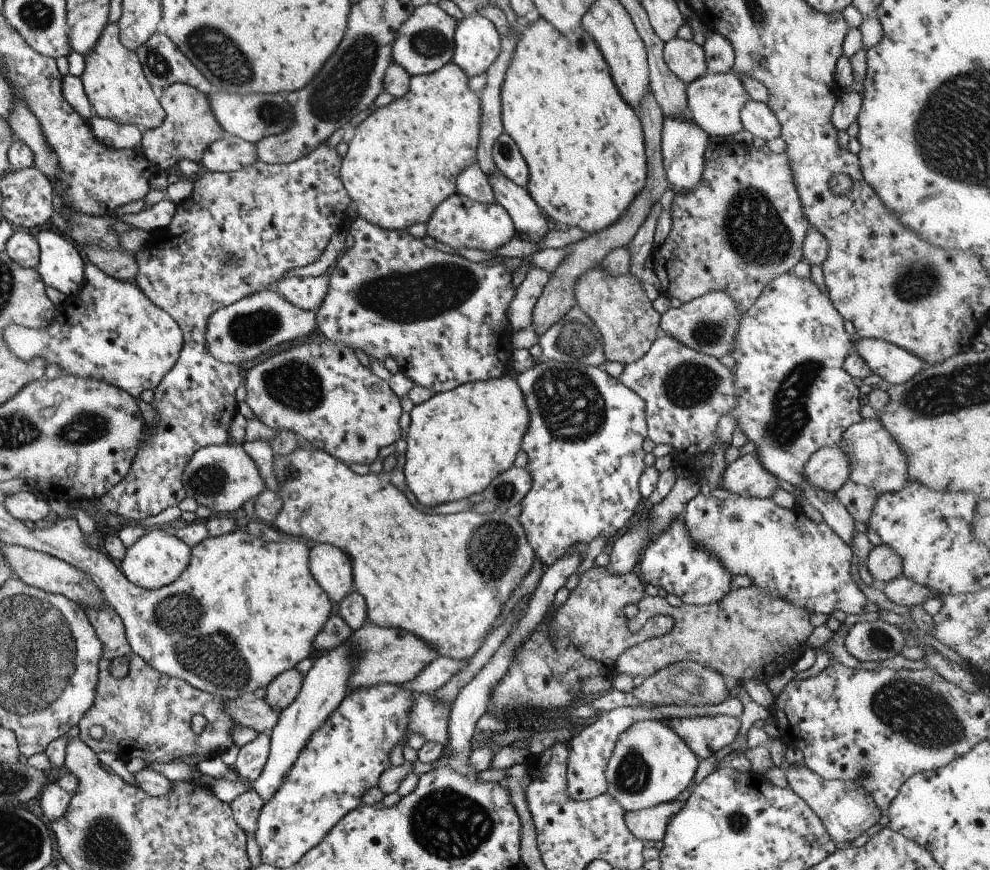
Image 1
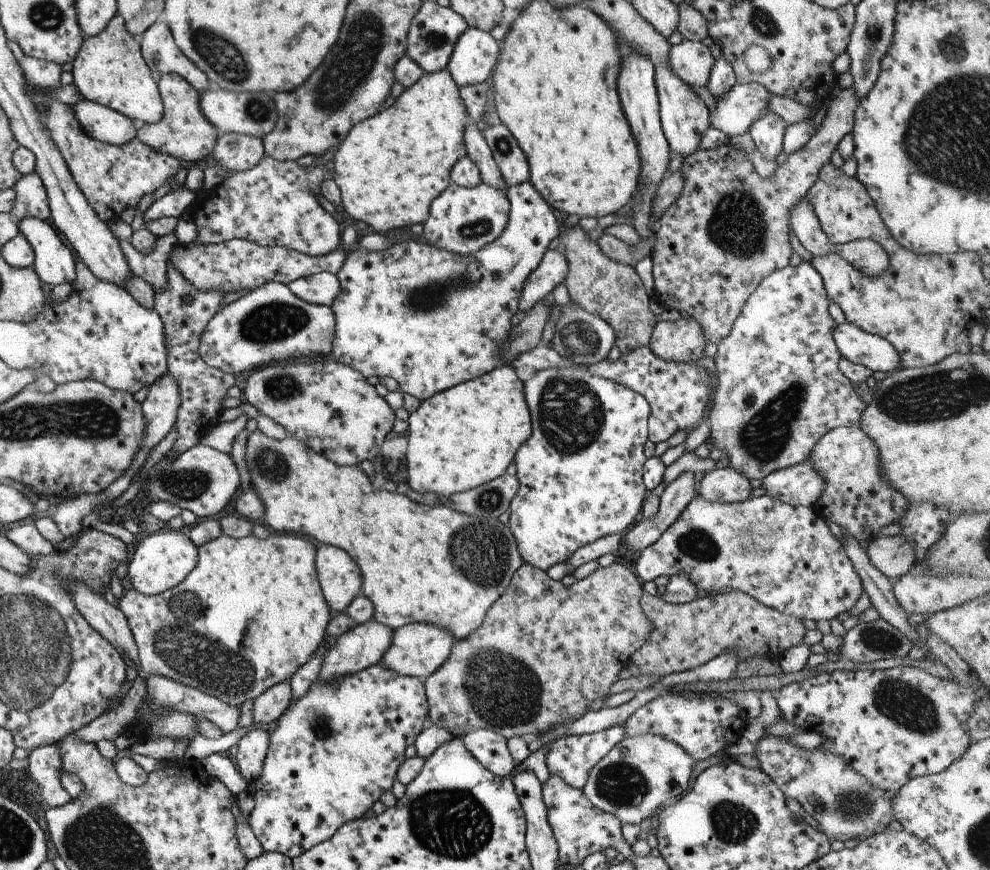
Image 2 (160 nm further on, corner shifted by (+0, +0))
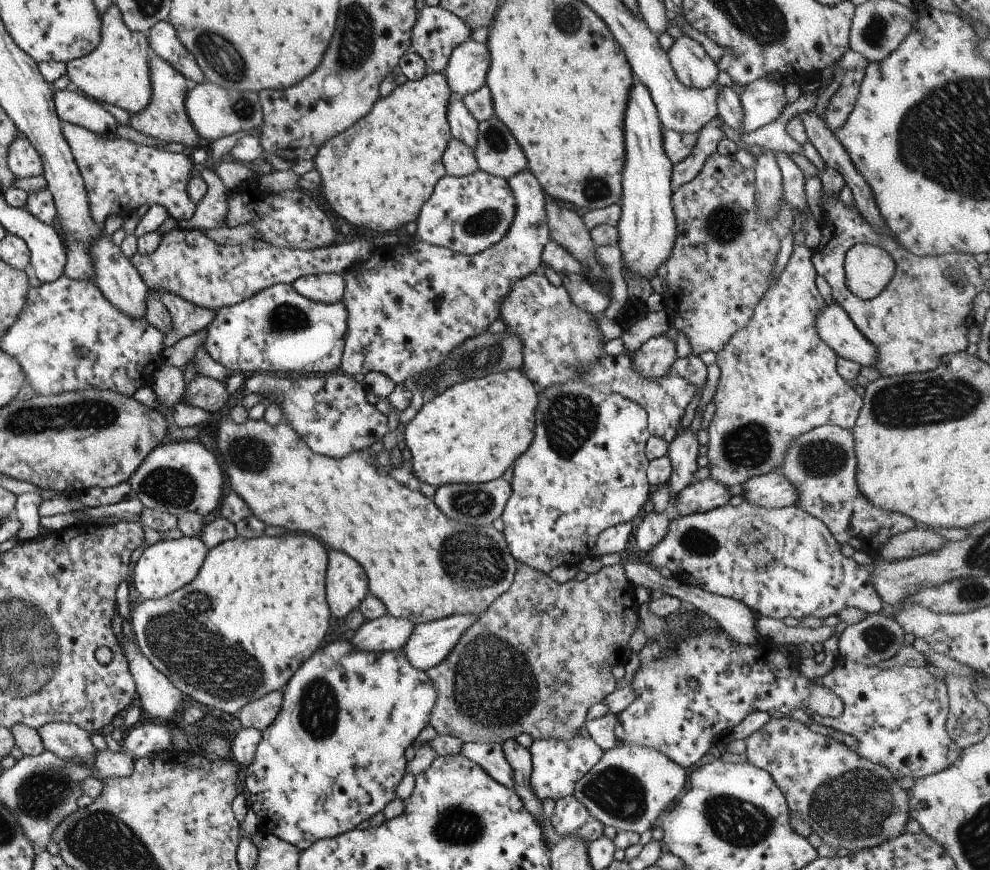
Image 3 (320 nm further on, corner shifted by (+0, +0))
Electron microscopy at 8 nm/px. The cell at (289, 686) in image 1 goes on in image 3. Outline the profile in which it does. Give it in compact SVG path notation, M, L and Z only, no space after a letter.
M282 691L267 693L260 699L252 700L242 706L235 717L242 728L253 727L255 730L262 731L278 716L281 701Z

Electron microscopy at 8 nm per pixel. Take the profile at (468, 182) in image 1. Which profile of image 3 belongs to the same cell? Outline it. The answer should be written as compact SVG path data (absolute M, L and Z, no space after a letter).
M451 138L443 151L441 162L445 175L462 177L478 168L472 150L460 140Z

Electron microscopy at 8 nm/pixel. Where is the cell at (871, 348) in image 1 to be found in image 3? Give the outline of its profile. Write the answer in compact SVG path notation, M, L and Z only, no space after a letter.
M837 304L821 308L814 320L819 338L838 357L856 362L861 366L876 363L876 349L854 327L849 315Z

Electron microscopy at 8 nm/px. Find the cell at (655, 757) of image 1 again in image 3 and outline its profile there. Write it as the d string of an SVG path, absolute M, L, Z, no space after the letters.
M616 744L613 748L604 751L601 758L574 784L574 791L572 792L573 798L577 799L586 809L587 812L596 818L602 825L613 826L617 831L631 831L637 833L645 832L647 828L653 829L658 824L661 816L671 808L671 806L678 800L679 796L685 791L685 770L680 766L677 766L671 759L663 756L655 749L647 747L638 747L635 745L621 745Z

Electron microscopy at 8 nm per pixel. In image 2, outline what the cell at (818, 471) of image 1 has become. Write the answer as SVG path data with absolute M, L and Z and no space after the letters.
M805 459L803 462L793 466L788 466L764 476L761 479L760 486L765 490L765 495L769 498L774 498L786 505L796 507L810 507L819 498L823 490L823 479L820 477L810 465L810 462Z

